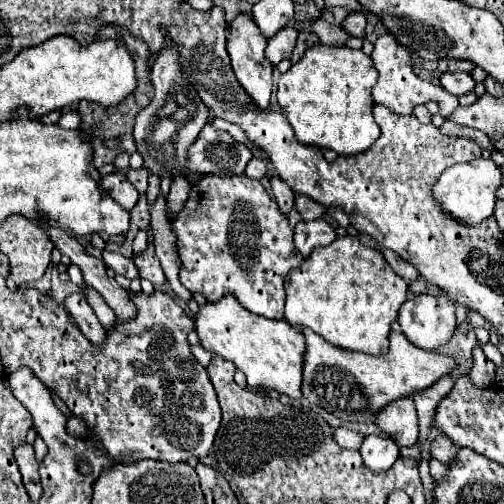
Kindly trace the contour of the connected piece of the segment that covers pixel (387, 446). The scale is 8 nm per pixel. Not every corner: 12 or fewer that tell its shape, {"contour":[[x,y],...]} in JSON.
{"contour":[[367,435],[361,453],[367,469],[381,473],[397,461],[391,437]]}

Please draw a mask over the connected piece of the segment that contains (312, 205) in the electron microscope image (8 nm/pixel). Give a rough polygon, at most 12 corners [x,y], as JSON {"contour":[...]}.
{"contour":[[297,195],[295,209],[305,221],[319,219],[325,211],[307,195]]}

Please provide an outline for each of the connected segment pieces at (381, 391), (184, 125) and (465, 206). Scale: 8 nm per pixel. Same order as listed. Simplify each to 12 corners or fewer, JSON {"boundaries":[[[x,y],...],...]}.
{"boundaries":[[[303,331],[303,397],[373,421],[455,361],[391,331],[377,357]],[[167,47],[133,137],[145,167],[187,177],[209,111]],[[479,157],[445,169],[435,187],[443,209],[475,225],[493,213],[503,181]]]}

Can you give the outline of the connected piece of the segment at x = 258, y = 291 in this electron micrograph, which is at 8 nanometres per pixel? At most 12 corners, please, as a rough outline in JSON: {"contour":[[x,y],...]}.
{"contour":[[205,175],[171,221],[179,279],[283,319],[303,263],[259,181]]}

